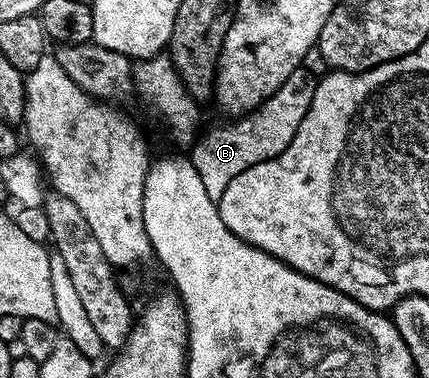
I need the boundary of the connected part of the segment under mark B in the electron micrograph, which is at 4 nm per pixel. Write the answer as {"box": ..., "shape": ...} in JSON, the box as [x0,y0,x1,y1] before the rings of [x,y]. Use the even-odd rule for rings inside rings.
{"box":[190,67,317,204],"shape":[[[299,67],[270,97],[260,99],[260,104],[247,109],[242,118],[226,121],[228,123],[210,130],[193,147],[190,152],[192,167],[197,170],[209,199],[219,204],[226,186],[234,177],[256,164],[276,158],[289,147],[302,117],[309,111],[317,82],[317,76],[312,71]]]}

